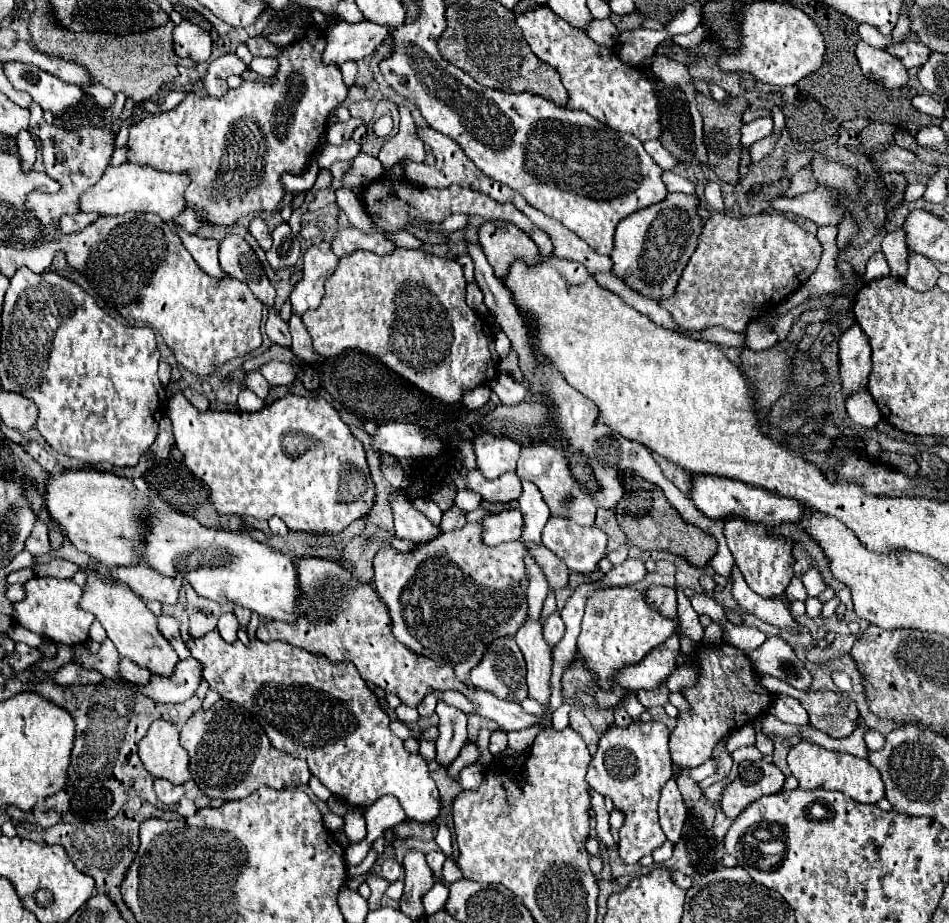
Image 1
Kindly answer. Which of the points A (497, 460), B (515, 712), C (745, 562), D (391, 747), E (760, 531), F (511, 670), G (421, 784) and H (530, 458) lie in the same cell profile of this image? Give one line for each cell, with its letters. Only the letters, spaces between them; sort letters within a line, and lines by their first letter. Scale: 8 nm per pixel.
A
B
C E
D G
F
H

